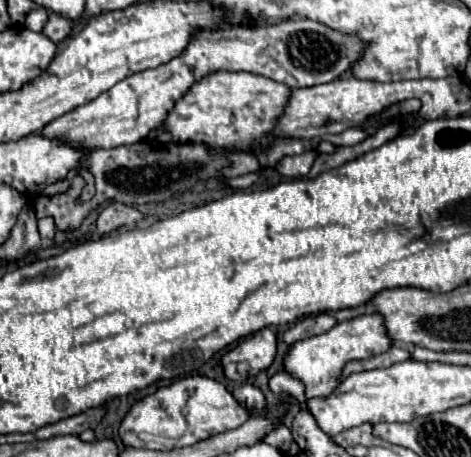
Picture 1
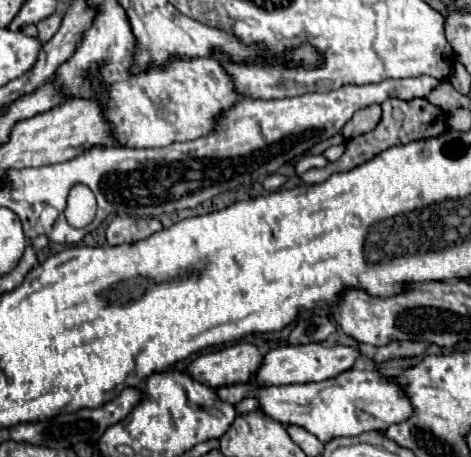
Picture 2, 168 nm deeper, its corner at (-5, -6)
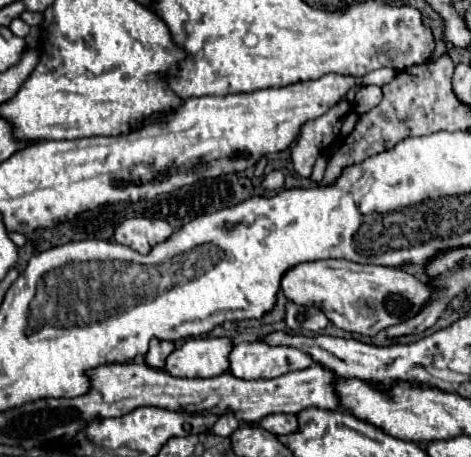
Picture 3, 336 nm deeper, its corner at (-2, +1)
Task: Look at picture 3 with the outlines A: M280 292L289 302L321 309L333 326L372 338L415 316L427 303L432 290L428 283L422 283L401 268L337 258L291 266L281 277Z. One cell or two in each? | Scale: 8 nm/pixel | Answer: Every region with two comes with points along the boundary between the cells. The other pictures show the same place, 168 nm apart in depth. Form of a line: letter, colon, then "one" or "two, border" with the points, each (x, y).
A: one

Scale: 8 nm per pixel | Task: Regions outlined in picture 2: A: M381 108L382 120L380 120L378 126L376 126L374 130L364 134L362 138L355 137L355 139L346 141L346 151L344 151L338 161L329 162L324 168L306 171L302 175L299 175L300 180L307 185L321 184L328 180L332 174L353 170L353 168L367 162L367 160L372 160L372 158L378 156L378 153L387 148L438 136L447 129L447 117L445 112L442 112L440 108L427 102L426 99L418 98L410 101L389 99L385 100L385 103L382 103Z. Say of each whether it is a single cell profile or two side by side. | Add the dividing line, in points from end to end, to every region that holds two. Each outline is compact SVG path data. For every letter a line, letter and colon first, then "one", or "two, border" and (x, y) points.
A: one

